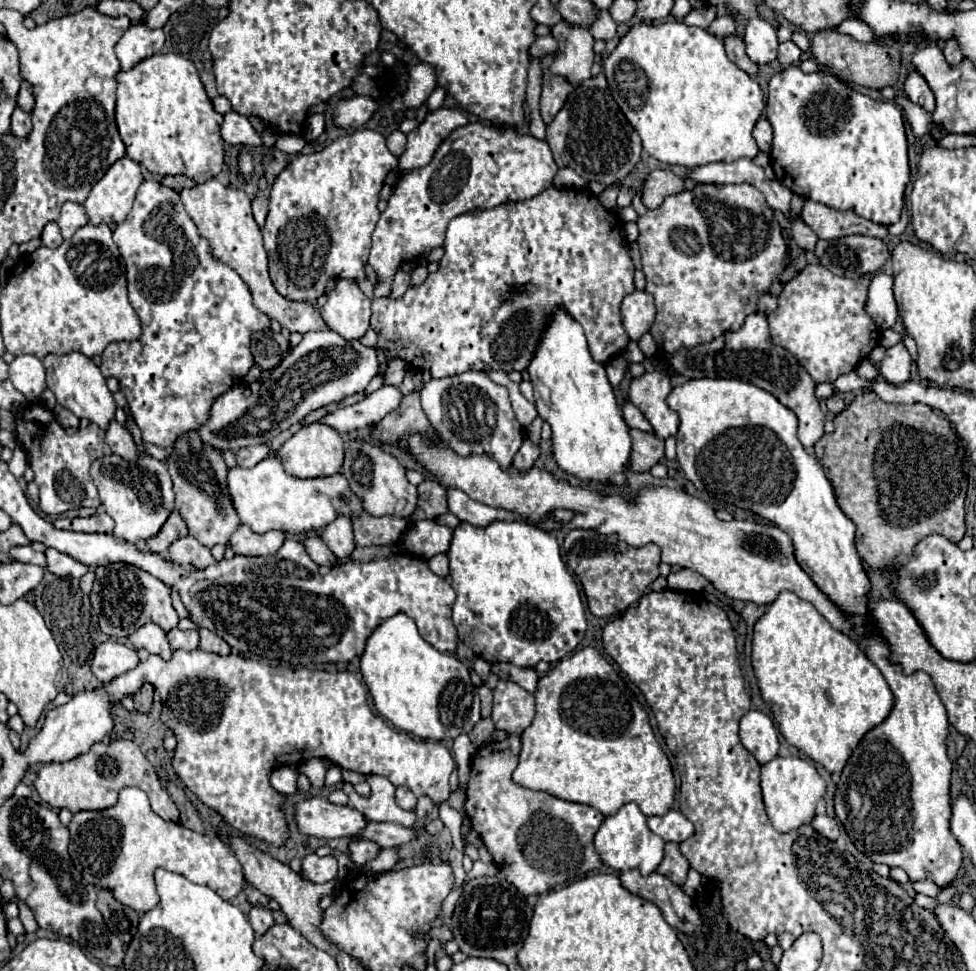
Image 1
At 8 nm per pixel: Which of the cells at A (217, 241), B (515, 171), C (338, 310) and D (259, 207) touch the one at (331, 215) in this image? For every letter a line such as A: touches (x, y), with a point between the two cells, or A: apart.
A: touches (270, 276)
B: touches (371, 237)
C: touches (347, 279)
D: touches (267, 209)

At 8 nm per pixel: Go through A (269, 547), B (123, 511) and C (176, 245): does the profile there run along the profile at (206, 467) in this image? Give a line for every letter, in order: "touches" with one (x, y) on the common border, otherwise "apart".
A: touches (233, 533)
B: touches (171, 482)
C: touches (179, 435)

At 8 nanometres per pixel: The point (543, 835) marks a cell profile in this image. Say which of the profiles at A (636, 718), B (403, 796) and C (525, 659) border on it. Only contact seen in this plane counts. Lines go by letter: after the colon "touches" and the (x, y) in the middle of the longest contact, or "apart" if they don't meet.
A: touches (545, 791)
B: apart
C: apart

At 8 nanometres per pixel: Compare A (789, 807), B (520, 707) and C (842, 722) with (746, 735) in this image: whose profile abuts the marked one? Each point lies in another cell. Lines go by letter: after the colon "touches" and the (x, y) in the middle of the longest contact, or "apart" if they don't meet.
A: touches (771, 759)
B: apart
C: touches (776, 727)

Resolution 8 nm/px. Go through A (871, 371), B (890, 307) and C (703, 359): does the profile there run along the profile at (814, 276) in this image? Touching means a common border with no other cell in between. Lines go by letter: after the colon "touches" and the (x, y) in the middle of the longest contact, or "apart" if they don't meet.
A: touches (859, 362)
B: touches (864, 304)
C: touches (789, 351)

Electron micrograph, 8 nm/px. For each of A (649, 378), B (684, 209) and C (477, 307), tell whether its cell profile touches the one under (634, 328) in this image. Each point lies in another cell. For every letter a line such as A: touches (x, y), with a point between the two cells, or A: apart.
A: apart
B: touches (654, 305)
C: touches (620, 315)

